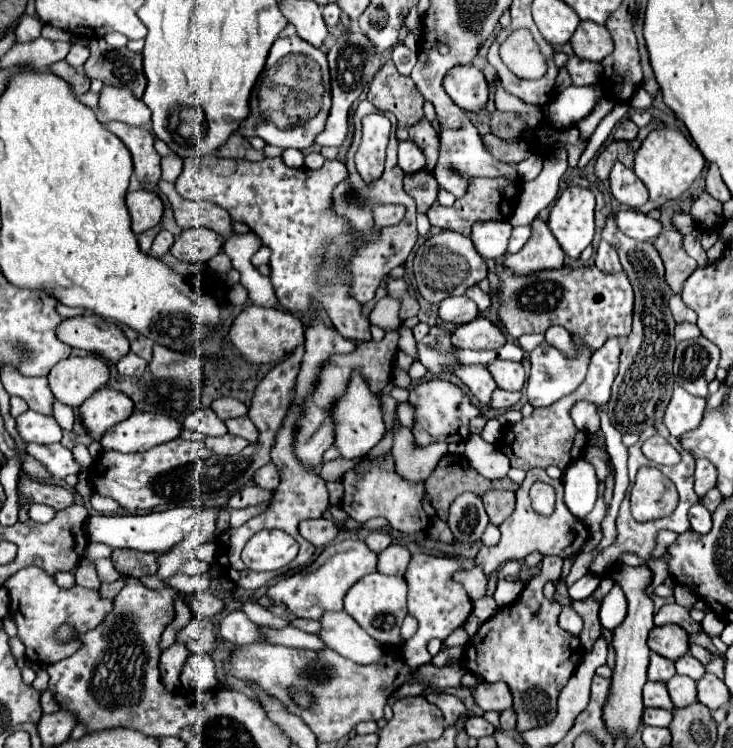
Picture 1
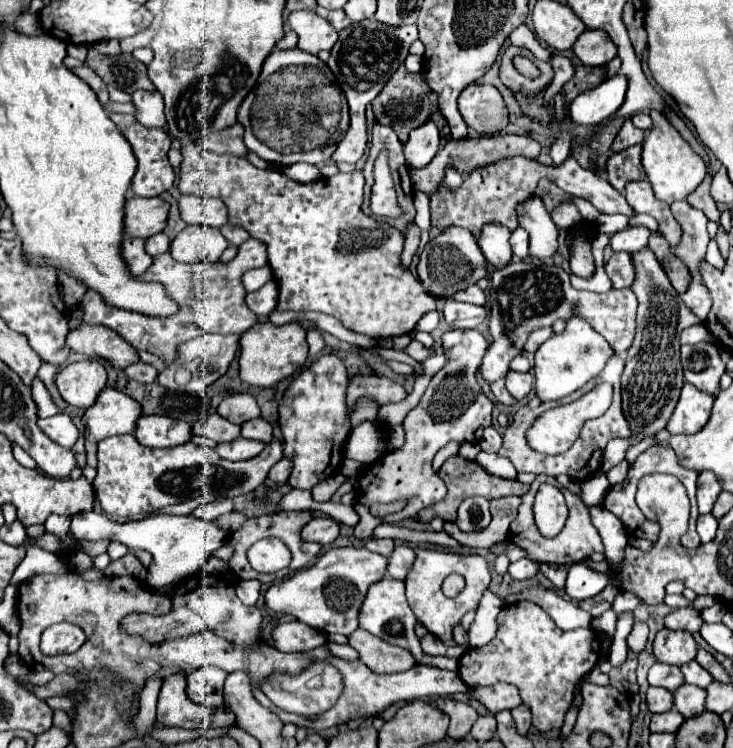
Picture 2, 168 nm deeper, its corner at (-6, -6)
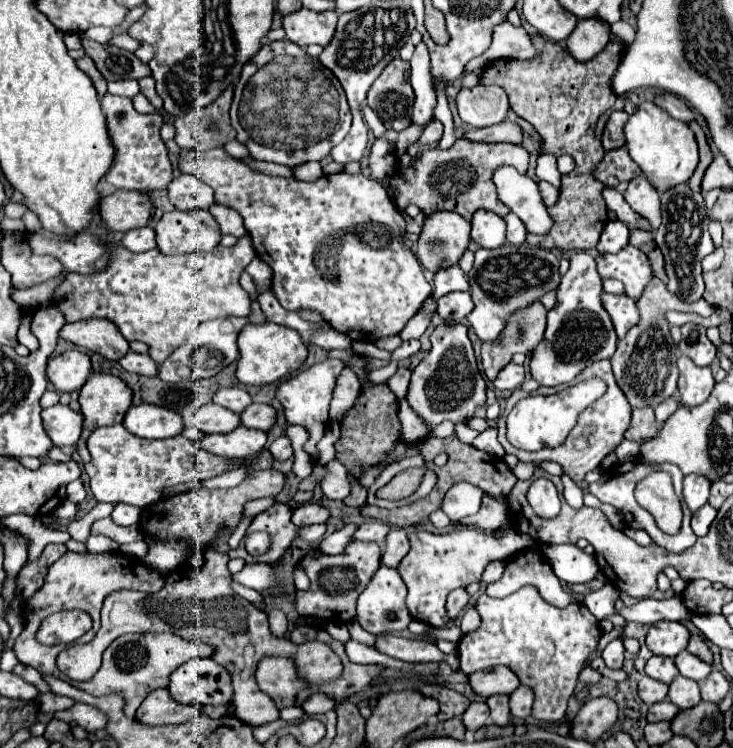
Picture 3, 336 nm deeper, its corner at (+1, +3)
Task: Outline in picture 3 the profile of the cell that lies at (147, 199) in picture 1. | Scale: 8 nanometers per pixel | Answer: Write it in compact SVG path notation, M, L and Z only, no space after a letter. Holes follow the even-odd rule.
M114 191L100 199L100 217L112 231L132 231L152 221L154 205L148 195L138 191Z

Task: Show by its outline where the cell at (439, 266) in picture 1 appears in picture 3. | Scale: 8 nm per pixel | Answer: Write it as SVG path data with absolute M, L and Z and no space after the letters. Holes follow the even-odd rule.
M436 211L424 219L416 255L432 273L456 265L470 241L470 223L452 211Z

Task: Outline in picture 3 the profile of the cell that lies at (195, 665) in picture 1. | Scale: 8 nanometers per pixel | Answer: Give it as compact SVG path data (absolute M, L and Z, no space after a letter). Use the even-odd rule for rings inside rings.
M190 659L170 673L168 693L174 701L192 707L230 705L230 673L212 659Z

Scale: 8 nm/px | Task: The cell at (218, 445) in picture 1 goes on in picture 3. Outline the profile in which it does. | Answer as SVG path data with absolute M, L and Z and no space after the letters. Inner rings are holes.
M244 425L236 427L226 435L206 435L200 441L200 447L204 447L204 451L228 459L252 457L260 453L264 445L266 445L266 433L260 429L248 429Z

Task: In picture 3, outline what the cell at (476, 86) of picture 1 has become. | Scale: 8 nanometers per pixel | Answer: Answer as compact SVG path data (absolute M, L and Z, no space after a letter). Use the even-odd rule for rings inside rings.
M476 85L462 89L456 97L460 119L472 127L502 123L508 115L508 95L502 87Z

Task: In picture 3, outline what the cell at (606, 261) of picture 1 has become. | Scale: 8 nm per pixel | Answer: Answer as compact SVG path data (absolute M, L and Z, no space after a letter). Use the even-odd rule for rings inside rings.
M626 245L616 255L598 255L596 263L598 263L598 273L604 279L622 281L626 287L626 295L632 299L640 299L640 293L654 277L648 257L632 245Z

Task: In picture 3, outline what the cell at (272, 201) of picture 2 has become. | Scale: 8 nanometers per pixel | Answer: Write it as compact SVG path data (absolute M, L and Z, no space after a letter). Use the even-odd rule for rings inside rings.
M182 149L178 161L182 173L192 173L214 189L216 203L228 205L242 215L256 255L274 271L272 291L284 309L318 311L330 327L348 335L352 341L374 343L382 337L398 335L432 295L432 285L426 281L418 259L404 245L406 221L402 213L390 201L386 189L362 173L350 175L342 171L324 175L314 183L268 177L232 159L224 149L206 153Z

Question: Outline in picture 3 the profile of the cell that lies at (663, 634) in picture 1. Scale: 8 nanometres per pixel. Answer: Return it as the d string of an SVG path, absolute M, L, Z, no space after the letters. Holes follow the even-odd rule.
M658 621L650 627L646 635L646 645L654 655L676 657L688 645L690 633L682 623L676 621Z

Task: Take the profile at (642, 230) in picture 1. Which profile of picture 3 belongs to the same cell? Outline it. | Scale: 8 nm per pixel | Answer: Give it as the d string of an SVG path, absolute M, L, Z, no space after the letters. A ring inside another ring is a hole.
M610 221L604 227L596 249L600 253L618 253L622 247L628 245L628 235L630 235L628 225L624 225L622 221Z

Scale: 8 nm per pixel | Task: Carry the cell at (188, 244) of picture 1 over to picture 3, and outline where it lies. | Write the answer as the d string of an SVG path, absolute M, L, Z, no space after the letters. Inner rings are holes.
M206 209L170 211L164 213L156 225L156 245L166 255L212 251L220 243L220 227Z

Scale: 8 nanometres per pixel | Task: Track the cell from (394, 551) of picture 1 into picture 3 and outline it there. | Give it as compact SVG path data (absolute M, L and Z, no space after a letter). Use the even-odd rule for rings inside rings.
M392 529L386 537L386 547L382 553L382 563L386 567L398 567L402 557L408 553L408 531L406 529Z

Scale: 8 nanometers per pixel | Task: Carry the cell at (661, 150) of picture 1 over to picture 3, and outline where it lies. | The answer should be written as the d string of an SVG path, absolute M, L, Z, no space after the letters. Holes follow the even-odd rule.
M644 101L638 105L636 113L624 125L626 135L626 149L630 157L638 163L646 179L652 183L654 189L666 191L680 183L686 183L696 165L698 165L698 145L694 133L684 121L670 117L664 109L660 109L652 101Z

